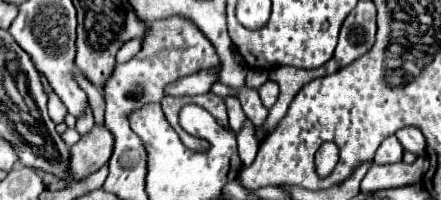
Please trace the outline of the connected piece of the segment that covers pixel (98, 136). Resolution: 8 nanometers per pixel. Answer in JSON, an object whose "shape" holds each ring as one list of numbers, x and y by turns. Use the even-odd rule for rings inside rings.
{"shape":[[93,126,93,130,71,148,67,182,81,180,97,172,103,164,109,162,111,150,113,150,113,136,107,132,105,126]]}

